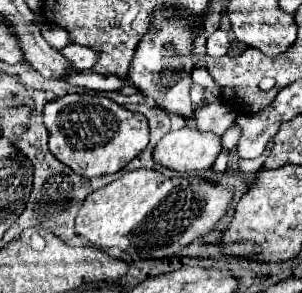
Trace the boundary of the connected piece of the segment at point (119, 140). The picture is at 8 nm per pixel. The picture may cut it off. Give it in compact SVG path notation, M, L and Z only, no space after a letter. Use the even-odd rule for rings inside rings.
M68 94L44 106L50 152L74 172L86 178L116 174L126 168L148 144L148 120L106 96Z

